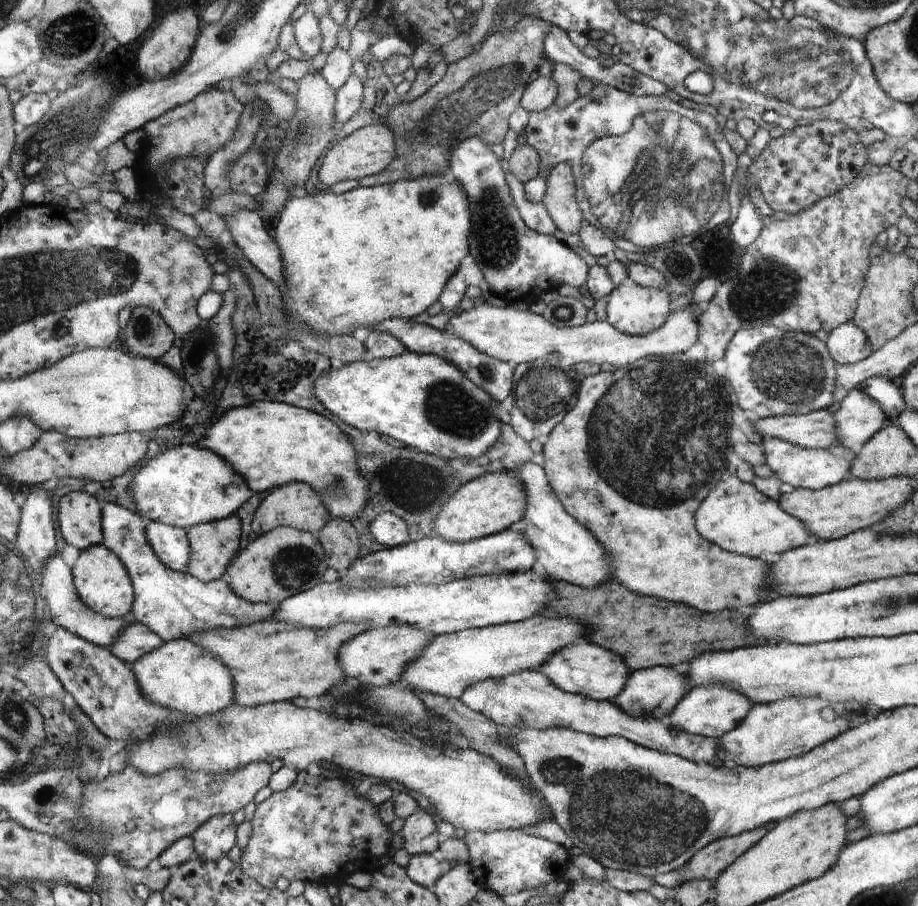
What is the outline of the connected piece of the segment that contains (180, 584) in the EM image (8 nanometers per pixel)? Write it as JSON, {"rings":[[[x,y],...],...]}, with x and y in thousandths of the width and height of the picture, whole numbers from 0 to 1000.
{"rings":[[[117,555],[113,562],[114,602],[121,605],[138,624],[147,645],[147,671],[144,678],[172,700],[178,709],[207,703],[214,699],[257,692],[269,692],[300,682],[303,667],[276,666],[260,659],[246,641],[222,642],[207,632],[183,627],[170,614],[159,591],[159,572],[132,556]]]}

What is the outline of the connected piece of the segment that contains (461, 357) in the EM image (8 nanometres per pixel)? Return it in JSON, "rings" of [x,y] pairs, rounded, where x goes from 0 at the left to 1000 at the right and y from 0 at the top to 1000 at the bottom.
{"rings":[[[425,352],[405,361],[390,361],[383,366],[383,371],[394,379],[401,368],[407,363],[428,369],[447,389],[477,392],[484,394],[484,397],[491,398],[498,407],[501,407],[519,426],[526,428],[544,446],[558,433],[560,408],[556,406],[556,401],[532,393],[531,390],[524,390],[510,376],[498,372],[495,366],[480,365],[450,353]]]}

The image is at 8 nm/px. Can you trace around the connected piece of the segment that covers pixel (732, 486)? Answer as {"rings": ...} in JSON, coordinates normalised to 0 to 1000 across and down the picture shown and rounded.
{"rings":[[[796,523],[780,533],[766,552],[757,565],[757,578],[776,600],[781,600],[789,608],[814,615],[841,617],[853,609],[892,596],[875,574],[854,565],[847,554],[828,545],[819,533],[808,532]]]}

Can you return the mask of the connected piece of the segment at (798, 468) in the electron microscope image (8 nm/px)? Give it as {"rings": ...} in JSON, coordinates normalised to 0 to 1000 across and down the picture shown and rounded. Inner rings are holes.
{"rings":[[[842,483],[833,486],[831,492],[833,512],[841,518],[843,525],[852,530],[854,538],[863,535],[865,539],[889,541],[928,529],[927,512],[931,510],[934,497],[922,494],[919,491],[908,491],[901,496],[877,496]]]}

